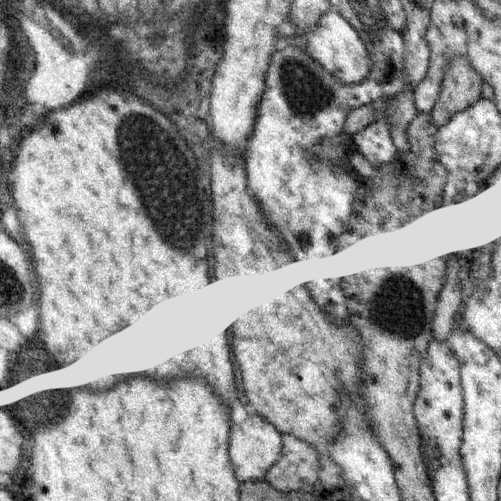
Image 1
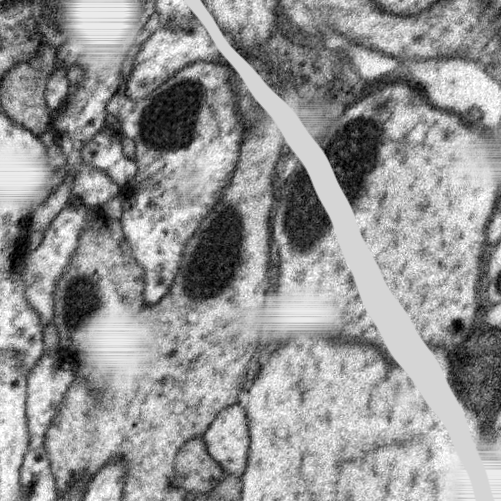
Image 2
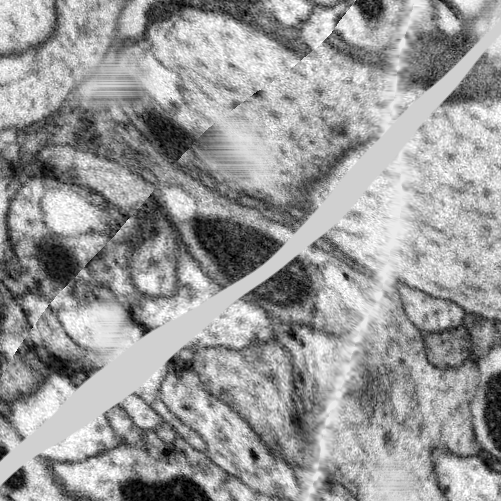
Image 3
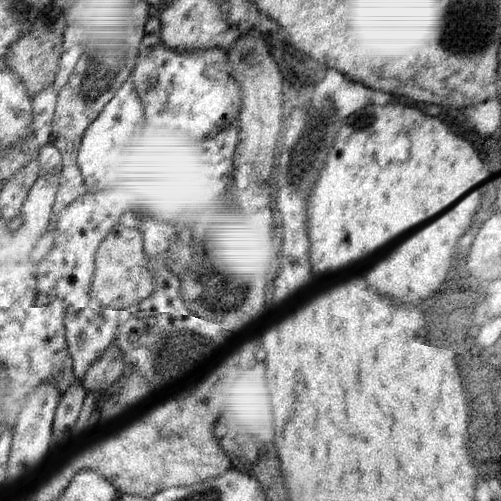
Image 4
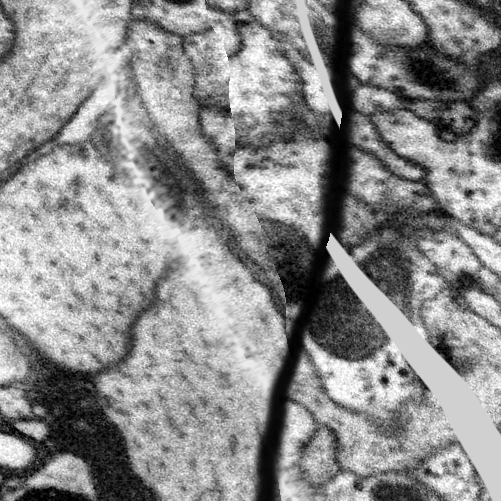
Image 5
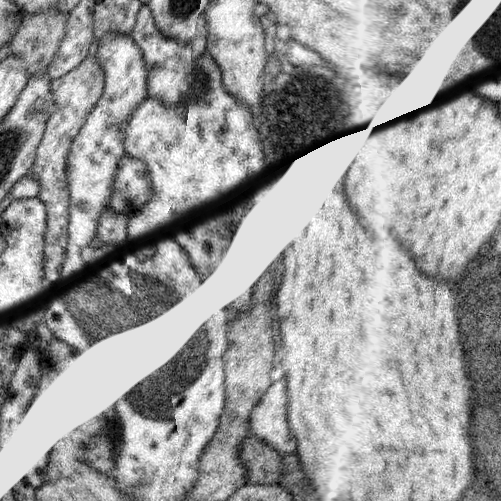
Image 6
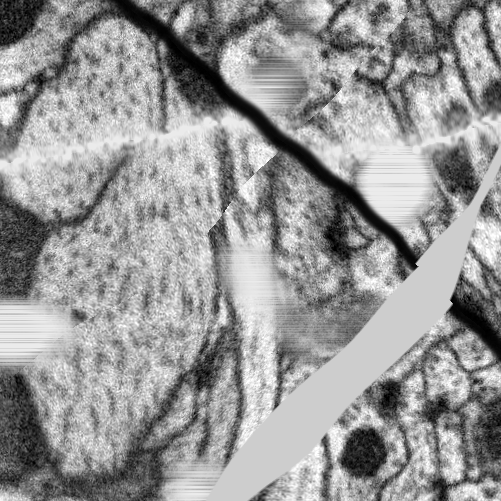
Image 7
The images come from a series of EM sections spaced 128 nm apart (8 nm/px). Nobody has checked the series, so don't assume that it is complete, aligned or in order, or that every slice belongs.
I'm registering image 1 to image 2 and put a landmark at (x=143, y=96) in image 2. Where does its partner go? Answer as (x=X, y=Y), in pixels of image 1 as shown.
(x=338, y=70)

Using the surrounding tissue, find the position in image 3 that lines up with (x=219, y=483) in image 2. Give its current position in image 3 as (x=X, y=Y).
(x=467, y=337)

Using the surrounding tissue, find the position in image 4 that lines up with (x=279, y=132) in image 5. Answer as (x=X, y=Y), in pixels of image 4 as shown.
(x=178, y=125)

